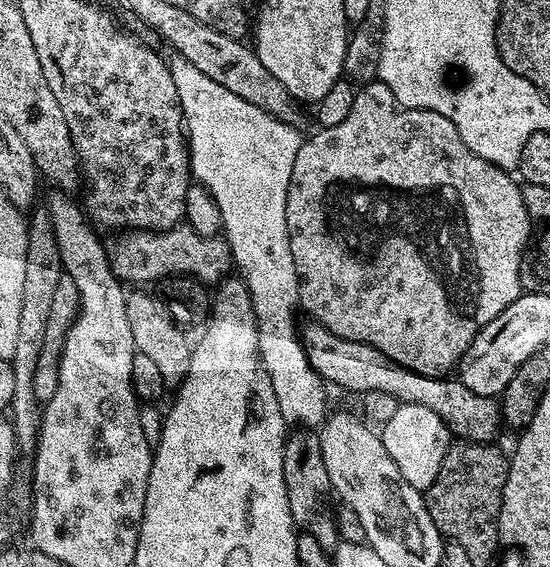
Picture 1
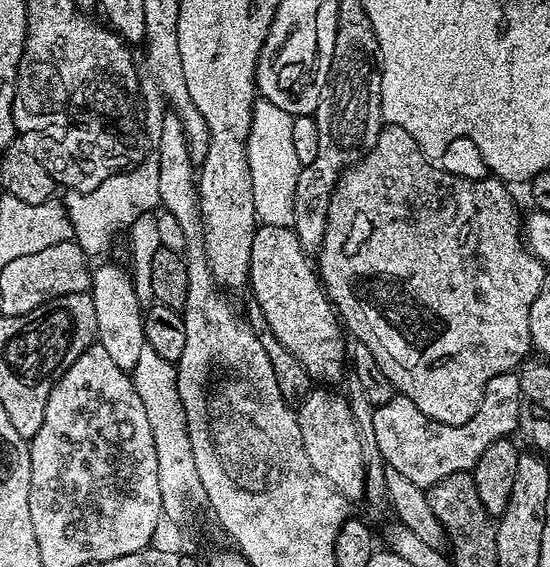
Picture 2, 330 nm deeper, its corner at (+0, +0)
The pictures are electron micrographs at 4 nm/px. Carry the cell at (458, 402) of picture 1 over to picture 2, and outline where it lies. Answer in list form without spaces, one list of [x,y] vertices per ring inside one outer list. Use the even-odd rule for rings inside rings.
[[[260,224],[254,234],[254,246],[248,271],[250,289],[252,288],[250,296],[258,302],[258,306],[262,306],[262,314],[266,314],[267,328],[274,334],[274,338],[278,338],[278,342],[282,342],[282,346],[286,346],[286,350],[290,350],[290,354],[294,354],[294,358],[298,358],[298,362],[306,366],[313,381],[324,386],[336,386],[344,376],[344,368],[346,372],[345,333],[342,331],[341,321],[328,299],[328,293],[324,290],[313,261],[311,264],[308,260],[311,260],[309,253],[305,252],[298,242],[295,228]]]

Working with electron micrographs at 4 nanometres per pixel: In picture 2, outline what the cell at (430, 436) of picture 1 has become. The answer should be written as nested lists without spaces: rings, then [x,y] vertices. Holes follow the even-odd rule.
[[[503,372],[490,378],[490,382],[486,382],[482,406],[478,406],[474,418],[470,418],[470,422],[462,422],[462,426],[446,426],[426,418],[410,398],[399,394],[393,394],[390,402],[375,408],[372,421],[374,442],[385,465],[427,490],[442,482],[442,478],[450,478],[450,474],[471,472],[490,442],[509,439],[519,429],[520,377],[516,372]]]

